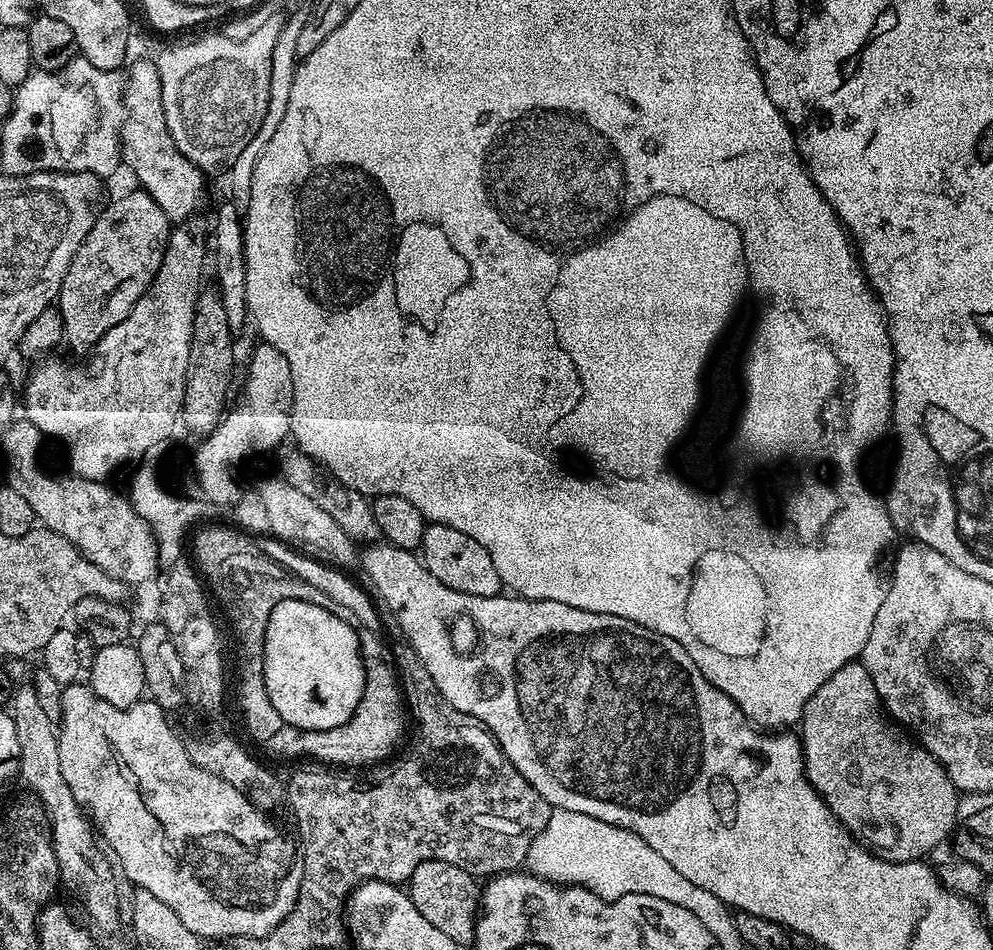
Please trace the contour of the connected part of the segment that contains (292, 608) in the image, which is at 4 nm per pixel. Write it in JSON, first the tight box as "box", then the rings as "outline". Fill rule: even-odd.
{"box":[264,600,366,732],"outline":[[[280,600],[270,614],[264,639],[264,673],[266,674],[266,694],[274,702],[289,728],[306,732],[330,730],[342,726],[354,714],[358,702],[362,702],[362,690],[366,686],[364,659],[360,653],[360,638],[357,629],[347,620],[338,618],[329,608],[314,606],[310,602]]]}

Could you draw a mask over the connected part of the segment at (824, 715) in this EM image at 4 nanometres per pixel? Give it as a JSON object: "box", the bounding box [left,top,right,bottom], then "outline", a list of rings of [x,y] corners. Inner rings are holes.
{"box":[798,662,960,864],"outline":[[[853,662],[842,666],[842,670],[838,670],[834,673],[833,676],[812,695],[810,702],[806,702],[806,706],[804,707],[804,715],[798,725],[798,736],[802,741],[804,750],[804,772],[808,775],[810,786],[814,786],[814,790],[823,798],[826,806],[831,810],[832,815],[840,819],[841,826],[848,832],[851,832],[853,837],[855,837],[861,845],[867,846],[871,851],[875,852],[877,856],[883,856],[885,860],[894,860],[897,864],[904,864],[908,860],[919,860],[927,857],[932,850],[943,845],[945,841],[953,835],[954,829],[958,824],[956,814],[960,800],[958,789],[954,786],[952,779],[946,774],[946,770],[943,766],[938,763],[919,742],[913,739],[901,725],[890,719],[878,698],[878,694],[874,690],[874,684],[870,682],[870,674],[864,669],[863,663]]]}

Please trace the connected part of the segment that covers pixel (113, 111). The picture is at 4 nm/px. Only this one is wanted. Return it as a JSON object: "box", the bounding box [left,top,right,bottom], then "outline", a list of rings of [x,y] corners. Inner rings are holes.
{"box":[52,56,124,178],"outline":[[[81,56],[52,72],[52,80],[59,80],[64,88],[72,88],[72,92],[80,92],[80,96],[88,96],[92,100],[92,124],[84,128],[84,136],[80,136],[80,144],[76,144],[76,152],[68,156],[69,165],[64,166],[64,172],[94,173],[101,178],[112,175],[122,162],[120,155],[120,130],[124,121],[124,81],[118,71],[99,70]]]}

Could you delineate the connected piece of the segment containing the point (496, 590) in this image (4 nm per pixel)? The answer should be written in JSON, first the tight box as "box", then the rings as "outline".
{"box":[418,523,502,596],"outline":[[[429,523],[424,529],[424,537],[418,549],[422,557],[424,571],[434,574],[442,586],[450,586],[450,590],[458,590],[471,596],[499,596],[502,585],[498,578],[498,570],[494,570],[494,562],[490,562],[490,554],[470,534],[462,534],[462,530],[454,530],[445,524]]]}

